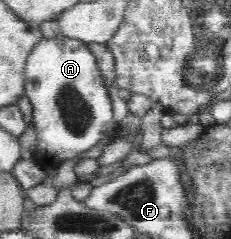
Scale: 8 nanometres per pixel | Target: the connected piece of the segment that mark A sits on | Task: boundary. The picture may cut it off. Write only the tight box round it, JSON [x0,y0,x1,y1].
[24,34,118,171]

